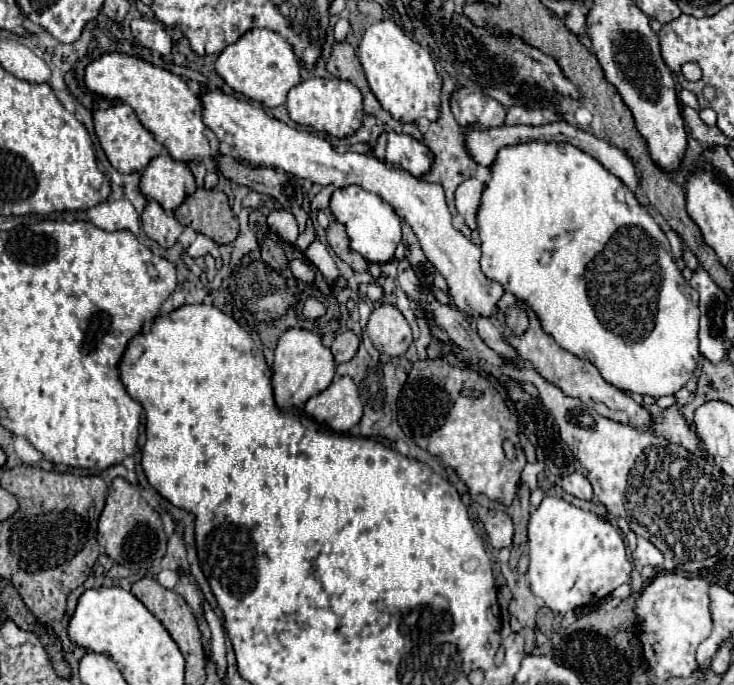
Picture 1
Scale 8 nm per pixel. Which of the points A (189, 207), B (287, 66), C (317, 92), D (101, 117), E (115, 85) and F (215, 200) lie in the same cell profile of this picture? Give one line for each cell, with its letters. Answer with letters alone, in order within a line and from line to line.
A F
B
C
D
E

